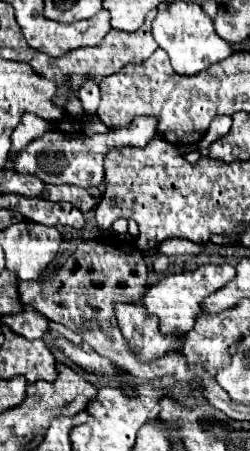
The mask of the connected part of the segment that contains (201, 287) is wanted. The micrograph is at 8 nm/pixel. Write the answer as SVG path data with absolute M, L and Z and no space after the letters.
M206 264L196 268L194 272L180 272L180 274L170 274L166 278L160 278L156 284L148 286L148 292L142 300L142 306L146 308L148 316L156 316L160 320L160 332L162 334L170 334L174 330L178 330L178 338L184 340L186 332L194 326L196 316L198 316L198 308L202 304L202 300L206 296L210 296L212 292L220 290L226 282L230 282L234 278L234 268L230 264L222 264L222 266L214 266L214 264Z

